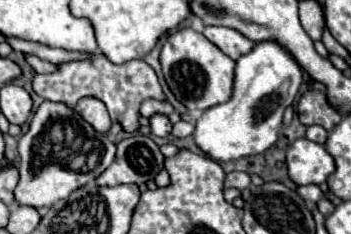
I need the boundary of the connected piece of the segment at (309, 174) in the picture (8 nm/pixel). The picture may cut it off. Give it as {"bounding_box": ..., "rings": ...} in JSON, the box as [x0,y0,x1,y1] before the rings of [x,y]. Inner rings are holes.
{"bounding_box":[287,139,335,185],"rings":[[[297,139],[287,149],[287,169],[289,177],[297,185],[319,185],[335,171],[335,161],[327,153],[325,145],[309,139]]]}

